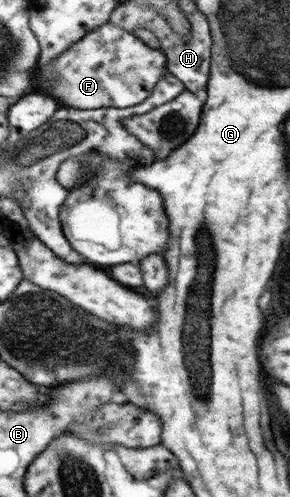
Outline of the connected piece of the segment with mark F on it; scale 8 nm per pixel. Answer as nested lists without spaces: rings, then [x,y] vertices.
[[[106,23],[91,32],[84,38],[74,42],[68,50],[58,54],[56,60],[36,70],[38,75],[38,91],[52,97],[60,97],[63,106],[74,107],[82,110],[100,107],[126,108],[139,105],[140,102],[151,96],[160,78],[167,72],[167,56],[159,49],[152,49],[144,40],[124,26],[116,23]]]

